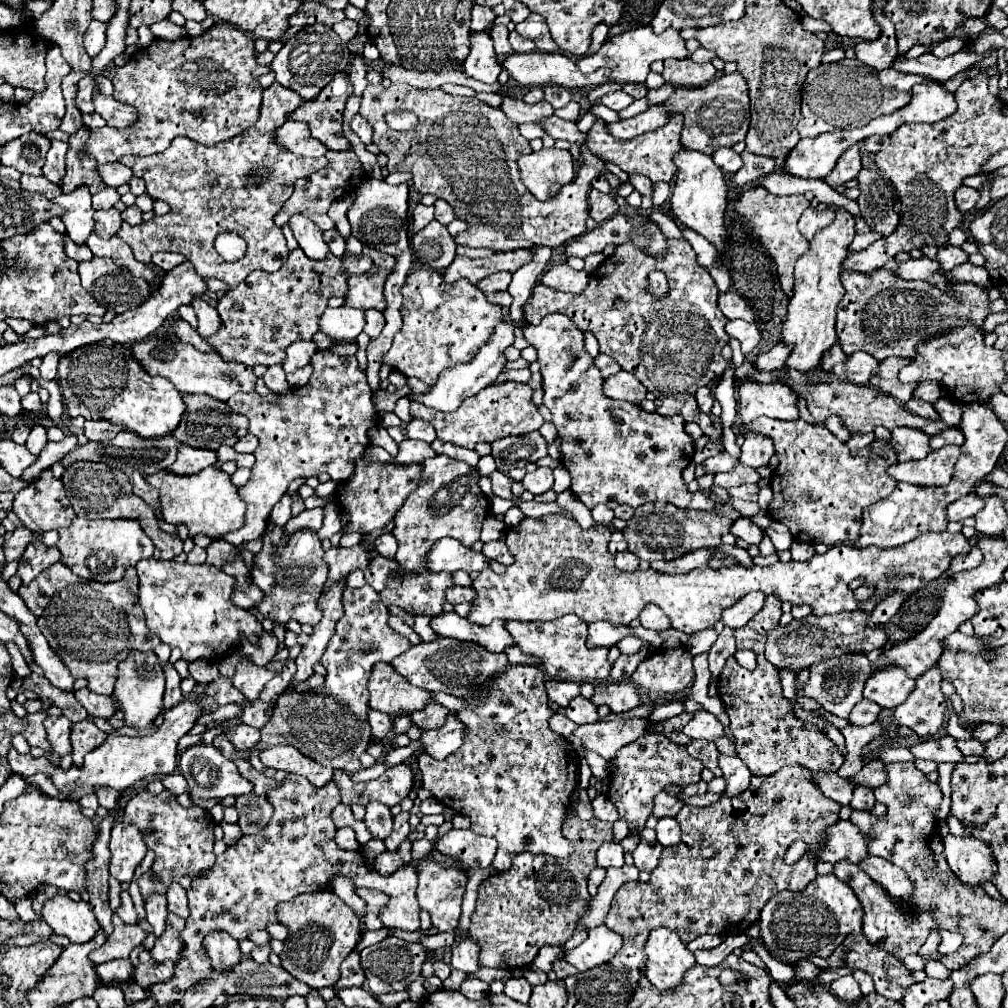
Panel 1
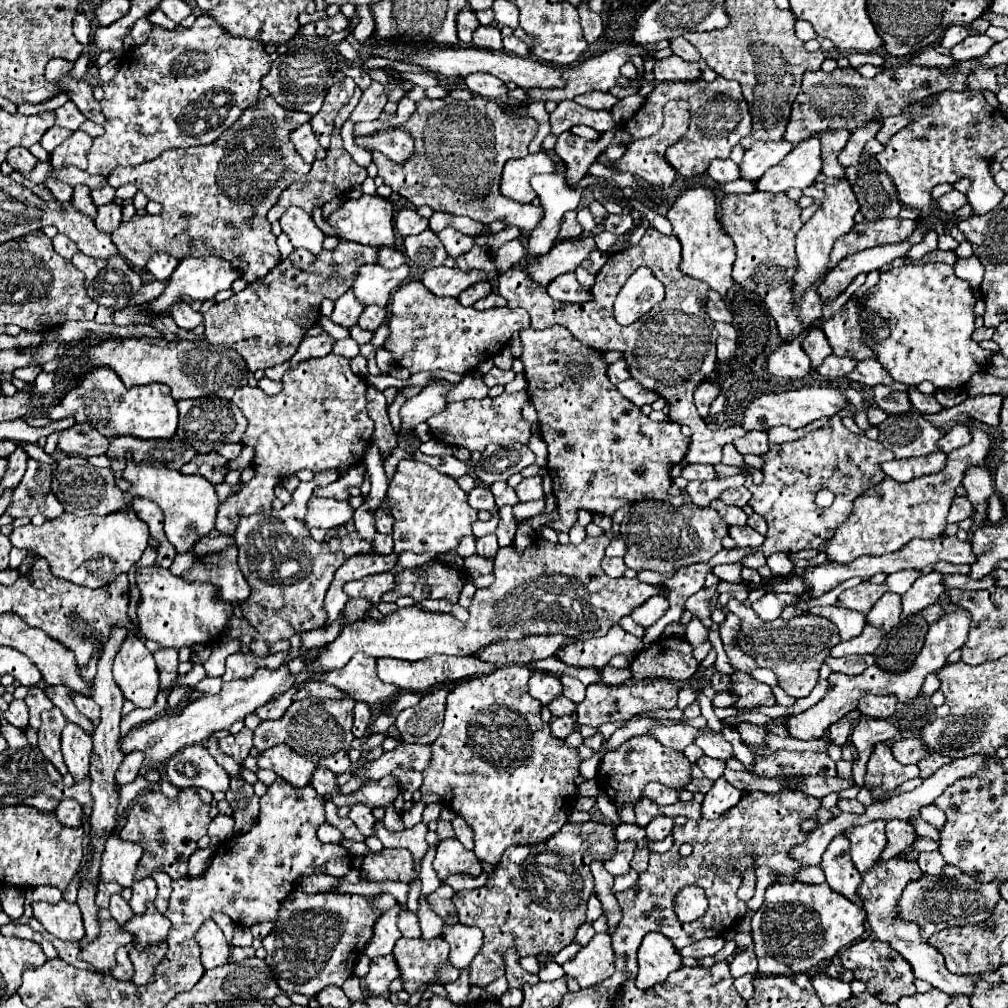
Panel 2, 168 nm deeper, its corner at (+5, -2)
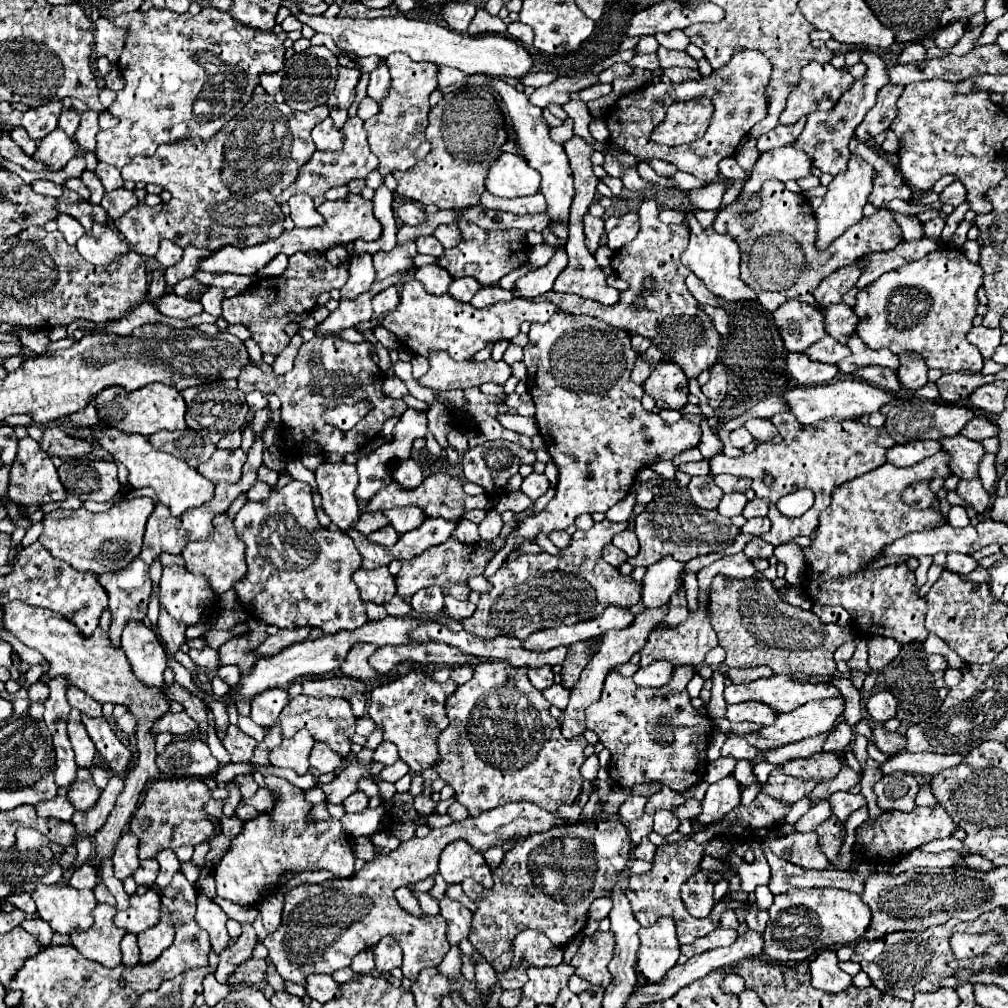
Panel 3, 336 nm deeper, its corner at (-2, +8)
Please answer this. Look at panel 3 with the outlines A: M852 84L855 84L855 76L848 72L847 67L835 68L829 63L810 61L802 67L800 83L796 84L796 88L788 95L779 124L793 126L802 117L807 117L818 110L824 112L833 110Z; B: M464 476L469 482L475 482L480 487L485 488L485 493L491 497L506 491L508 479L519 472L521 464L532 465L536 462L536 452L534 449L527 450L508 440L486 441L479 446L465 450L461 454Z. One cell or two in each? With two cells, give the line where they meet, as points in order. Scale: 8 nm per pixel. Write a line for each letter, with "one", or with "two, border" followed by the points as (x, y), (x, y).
A: one
B: one

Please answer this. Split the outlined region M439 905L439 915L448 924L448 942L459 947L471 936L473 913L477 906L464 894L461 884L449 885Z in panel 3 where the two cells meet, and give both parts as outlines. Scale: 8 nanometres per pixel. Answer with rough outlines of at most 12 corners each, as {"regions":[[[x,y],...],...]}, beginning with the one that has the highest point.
{"regions":[[[451,884],[445,897],[460,902],[470,912],[475,912],[476,904],[464,894],[461,884]],[[447,897],[439,901],[451,946],[469,940],[473,912]]]}

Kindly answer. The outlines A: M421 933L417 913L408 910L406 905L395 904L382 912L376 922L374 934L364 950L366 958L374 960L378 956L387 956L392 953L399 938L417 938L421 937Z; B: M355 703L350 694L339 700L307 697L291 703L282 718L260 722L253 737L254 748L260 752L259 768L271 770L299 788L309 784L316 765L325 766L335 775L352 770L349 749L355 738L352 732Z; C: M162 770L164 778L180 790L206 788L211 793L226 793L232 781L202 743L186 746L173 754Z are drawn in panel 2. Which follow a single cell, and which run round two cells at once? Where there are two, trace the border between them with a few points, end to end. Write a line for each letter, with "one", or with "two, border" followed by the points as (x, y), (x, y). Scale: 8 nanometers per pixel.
A: two, border (407, 909), (403, 910), (397, 918), (397, 927), (402, 935)
B: two, border (260, 753), (281, 742), (290, 745), (315, 765)
C: one

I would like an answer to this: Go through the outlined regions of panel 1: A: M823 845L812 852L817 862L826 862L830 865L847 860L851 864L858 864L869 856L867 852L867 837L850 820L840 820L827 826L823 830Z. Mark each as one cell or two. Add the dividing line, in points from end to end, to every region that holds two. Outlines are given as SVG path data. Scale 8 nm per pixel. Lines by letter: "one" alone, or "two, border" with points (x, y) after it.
A: one

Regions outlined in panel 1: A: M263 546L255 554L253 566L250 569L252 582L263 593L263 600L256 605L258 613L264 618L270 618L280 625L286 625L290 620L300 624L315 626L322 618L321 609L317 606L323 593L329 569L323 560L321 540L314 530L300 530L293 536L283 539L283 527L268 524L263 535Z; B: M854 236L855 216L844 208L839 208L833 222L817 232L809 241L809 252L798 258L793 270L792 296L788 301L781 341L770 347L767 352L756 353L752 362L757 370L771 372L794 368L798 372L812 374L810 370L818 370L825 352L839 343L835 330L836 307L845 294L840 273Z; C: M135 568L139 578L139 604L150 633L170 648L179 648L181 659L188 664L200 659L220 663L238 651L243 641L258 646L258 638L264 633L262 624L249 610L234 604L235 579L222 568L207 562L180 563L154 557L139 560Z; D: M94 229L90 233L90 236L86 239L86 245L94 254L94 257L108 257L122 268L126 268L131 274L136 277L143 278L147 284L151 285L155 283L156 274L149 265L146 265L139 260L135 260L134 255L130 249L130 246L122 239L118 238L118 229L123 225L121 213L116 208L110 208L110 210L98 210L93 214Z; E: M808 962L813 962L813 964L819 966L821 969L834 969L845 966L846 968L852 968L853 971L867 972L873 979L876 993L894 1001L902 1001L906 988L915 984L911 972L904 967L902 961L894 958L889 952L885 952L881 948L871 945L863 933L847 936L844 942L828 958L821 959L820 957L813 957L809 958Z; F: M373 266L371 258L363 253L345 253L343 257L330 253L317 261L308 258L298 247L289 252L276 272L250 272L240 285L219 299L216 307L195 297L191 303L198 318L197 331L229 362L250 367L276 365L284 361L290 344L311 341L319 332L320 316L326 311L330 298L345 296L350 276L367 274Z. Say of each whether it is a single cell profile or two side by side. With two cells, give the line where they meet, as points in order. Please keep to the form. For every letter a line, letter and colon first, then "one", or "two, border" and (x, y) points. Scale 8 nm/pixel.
A: one
B: two, border (780, 341), (783, 341), (790, 347), (789, 353), (784, 360), (785, 367)
C: one
D: two, border (93, 230), (104, 239), (116, 235)
E: one
F: two, border (216, 307), (215, 309), (220, 318), (220, 327), (217, 332), (206, 338)

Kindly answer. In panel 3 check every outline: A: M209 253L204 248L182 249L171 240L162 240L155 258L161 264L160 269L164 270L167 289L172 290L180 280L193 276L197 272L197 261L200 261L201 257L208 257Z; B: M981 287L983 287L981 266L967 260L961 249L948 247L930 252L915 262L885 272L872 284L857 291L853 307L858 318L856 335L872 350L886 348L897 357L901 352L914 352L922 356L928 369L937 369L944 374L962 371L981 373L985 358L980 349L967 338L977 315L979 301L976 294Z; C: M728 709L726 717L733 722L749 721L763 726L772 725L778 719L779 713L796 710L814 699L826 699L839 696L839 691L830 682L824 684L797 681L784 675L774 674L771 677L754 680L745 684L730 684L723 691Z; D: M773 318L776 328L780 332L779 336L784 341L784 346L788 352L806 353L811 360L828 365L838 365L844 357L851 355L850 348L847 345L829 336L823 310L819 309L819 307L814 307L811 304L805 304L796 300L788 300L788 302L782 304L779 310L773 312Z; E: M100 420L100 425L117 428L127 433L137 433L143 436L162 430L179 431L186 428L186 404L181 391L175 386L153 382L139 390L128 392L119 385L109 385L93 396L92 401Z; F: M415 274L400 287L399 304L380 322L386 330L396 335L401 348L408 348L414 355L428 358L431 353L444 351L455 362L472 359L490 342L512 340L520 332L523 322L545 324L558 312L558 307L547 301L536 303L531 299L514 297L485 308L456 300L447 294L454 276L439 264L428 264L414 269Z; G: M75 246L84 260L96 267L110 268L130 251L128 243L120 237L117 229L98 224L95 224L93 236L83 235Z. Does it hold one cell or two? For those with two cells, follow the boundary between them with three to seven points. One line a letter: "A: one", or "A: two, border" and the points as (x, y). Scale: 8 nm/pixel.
A: two, border (183, 249), (179, 260), (164, 270)
B: one
C: two, border (729, 705), (741, 701), (756, 700), (766, 703), (778, 713)
D: two, border (828, 335), (818, 339), (804, 352)
E: one
F: two, border (413, 277), (435, 295), (446, 293)
G: one

